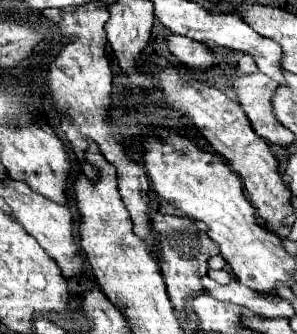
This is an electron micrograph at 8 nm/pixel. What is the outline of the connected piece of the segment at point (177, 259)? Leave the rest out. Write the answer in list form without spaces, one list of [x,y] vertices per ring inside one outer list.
[[[152,214],[150,226],[158,234],[158,264],[164,276],[164,282],[168,286],[168,298],[176,310],[184,310],[186,298],[194,296],[202,290],[200,278],[206,274],[208,266],[206,262],[216,256],[216,244],[208,238],[206,226],[202,222],[180,218],[180,216],[168,216],[168,214]]]

